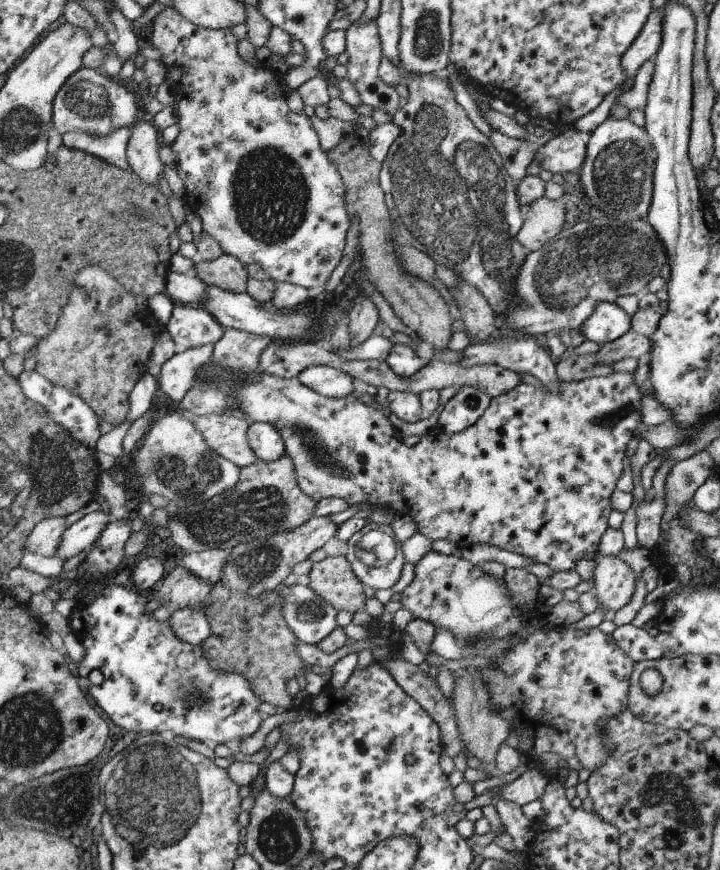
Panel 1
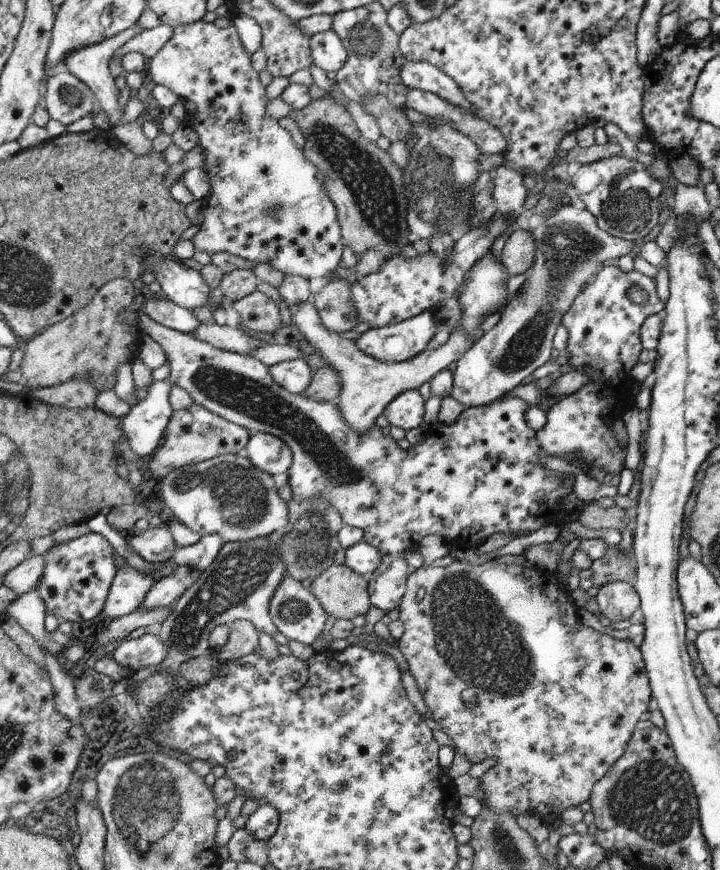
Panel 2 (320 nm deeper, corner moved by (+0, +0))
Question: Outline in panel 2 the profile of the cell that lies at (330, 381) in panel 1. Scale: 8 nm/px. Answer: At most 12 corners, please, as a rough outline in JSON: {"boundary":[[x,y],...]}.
{"boundary":[[304,359],[269,366],[276,384],[302,394],[313,377]]}

